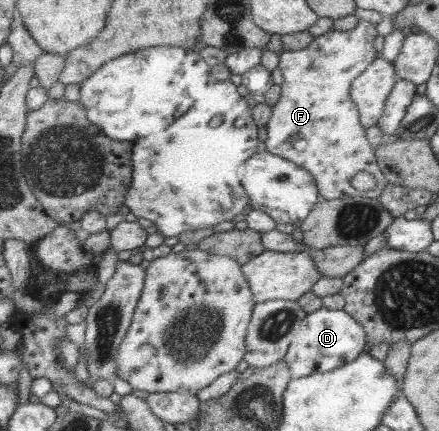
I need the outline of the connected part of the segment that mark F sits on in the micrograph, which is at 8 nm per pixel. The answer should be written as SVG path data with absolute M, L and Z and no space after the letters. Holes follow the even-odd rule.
M360 19L358 24L349 31L329 30L316 36L309 47L303 50L285 51L282 53L280 69L284 73L283 97L274 107L274 115L268 127L268 139L263 148L275 155L294 161L306 169L318 183L318 193L324 200L343 200L346 198L363 197L379 198L389 183L376 162L374 149L365 137L366 129L362 127L355 102L350 98L350 88L366 68L375 60L378 51L374 48L377 37L376 25ZM362 172L372 174L377 181L374 189L364 193L351 185L354 175Z

